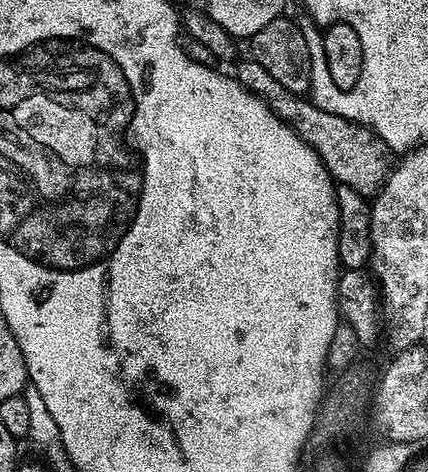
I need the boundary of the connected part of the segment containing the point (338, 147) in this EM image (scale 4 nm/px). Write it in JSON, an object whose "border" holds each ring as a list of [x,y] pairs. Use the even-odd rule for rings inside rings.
{"border":[[[241,59],[236,62],[235,68],[237,80],[264,99],[315,150],[337,185],[351,187],[366,199],[372,198],[381,190],[391,172],[391,151],[377,132],[355,119],[320,110],[302,94],[287,91],[287,87],[283,87],[283,83],[276,81],[273,76],[267,75],[267,70],[257,61]]]}

